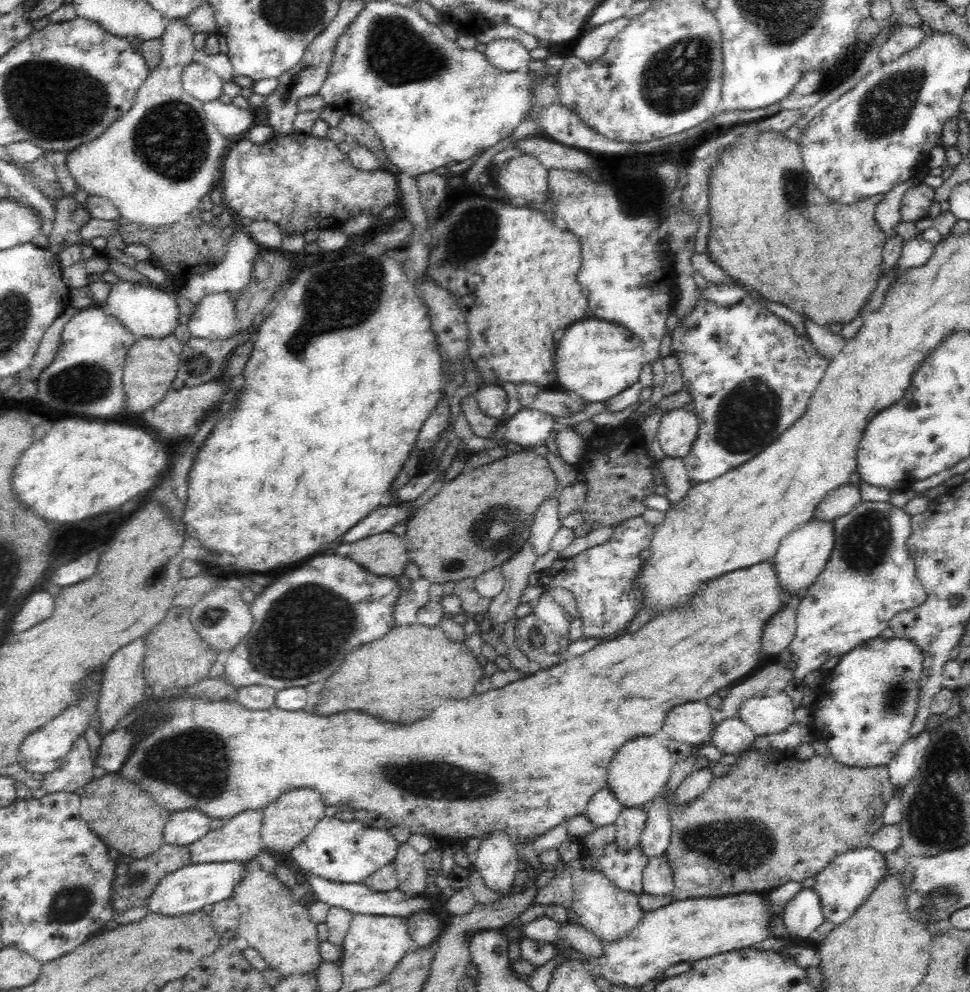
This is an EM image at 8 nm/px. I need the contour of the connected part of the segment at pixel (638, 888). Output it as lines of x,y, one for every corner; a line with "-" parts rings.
614,840
607,846
581,850
580,860
585,870
603,872
616,888
638,895
644,892
643,870
649,858
644,855
640,845
624,852
618,849

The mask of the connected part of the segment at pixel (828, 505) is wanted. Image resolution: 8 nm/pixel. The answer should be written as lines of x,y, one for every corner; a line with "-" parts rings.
848,483
831,490
812,514
812,519
834,522
837,518
848,514
862,502
860,485

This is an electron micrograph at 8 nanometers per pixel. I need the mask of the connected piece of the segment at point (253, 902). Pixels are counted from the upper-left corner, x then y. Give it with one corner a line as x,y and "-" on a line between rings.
257,858
245,864
242,880
234,888
232,897
240,911
238,937
244,938
250,948
256,949
268,966
276,969
280,976
308,974
322,964
319,955
321,940
309,910
300,905
299,898
292,894
291,888
284,885
275,873
264,870

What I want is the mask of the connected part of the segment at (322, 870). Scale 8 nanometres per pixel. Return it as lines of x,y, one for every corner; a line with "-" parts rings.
324,817
302,842
290,850
289,855
298,868
324,880
360,884
385,864
394,862
399,846
400,843
387,829
378,829
356,820
344,822

